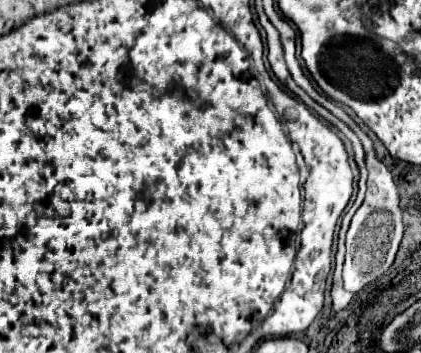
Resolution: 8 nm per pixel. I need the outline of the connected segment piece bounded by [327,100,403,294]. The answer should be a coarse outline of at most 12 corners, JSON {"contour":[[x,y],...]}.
{"contour":[[357,134],[369,172],[345,240],[343,286],[355,294],[393,264],[403,236],[399,194],[369,136]]}

